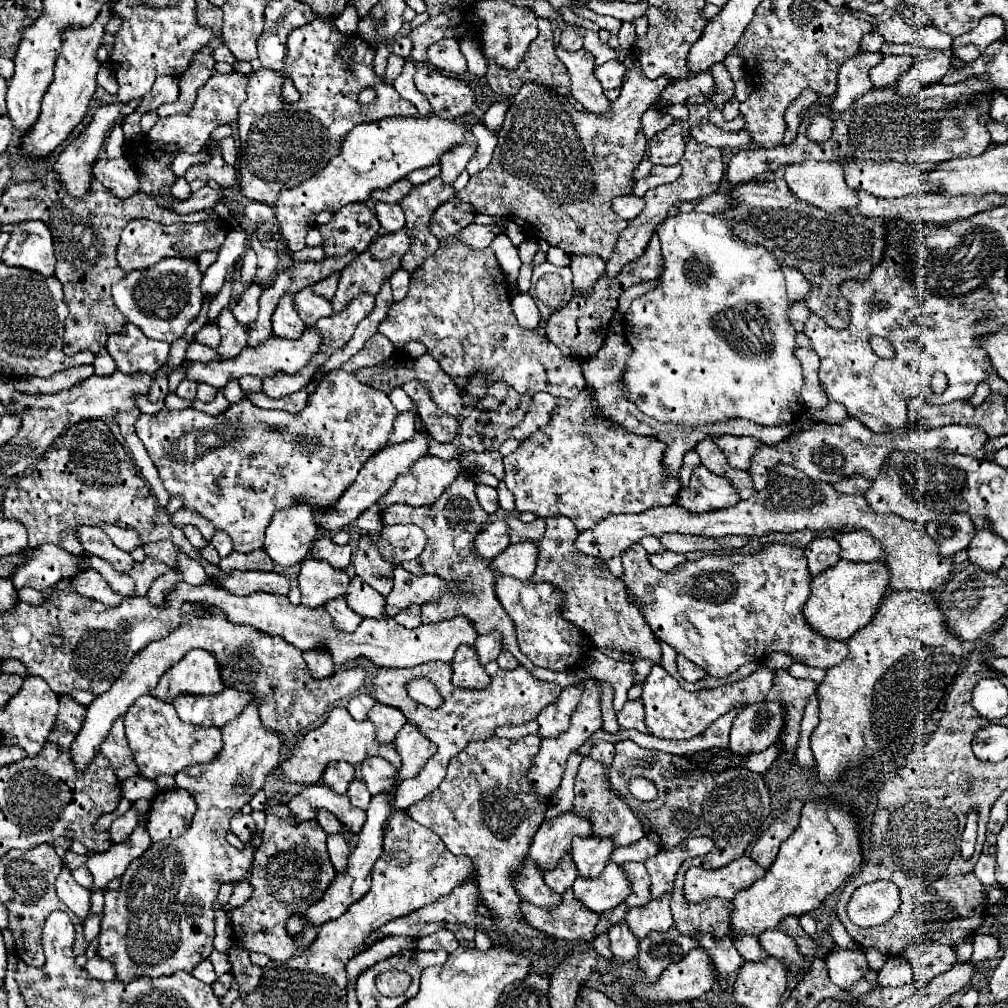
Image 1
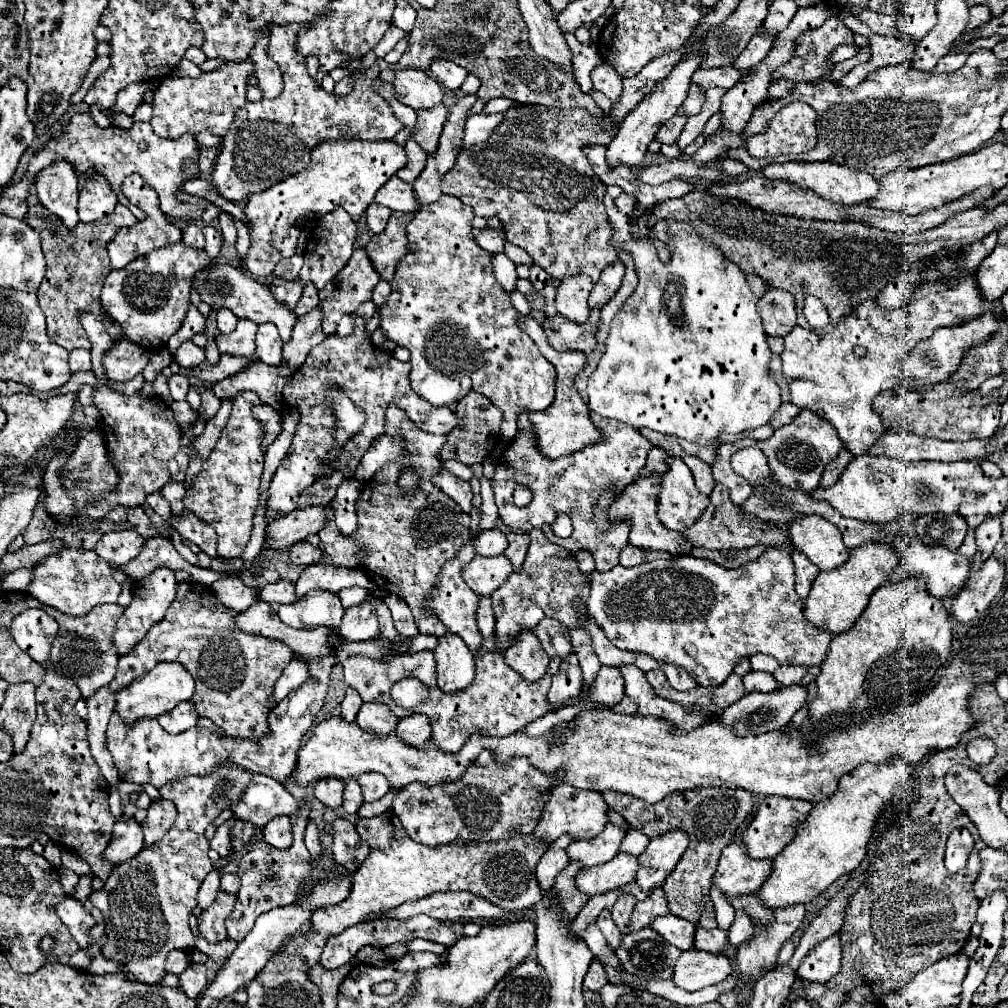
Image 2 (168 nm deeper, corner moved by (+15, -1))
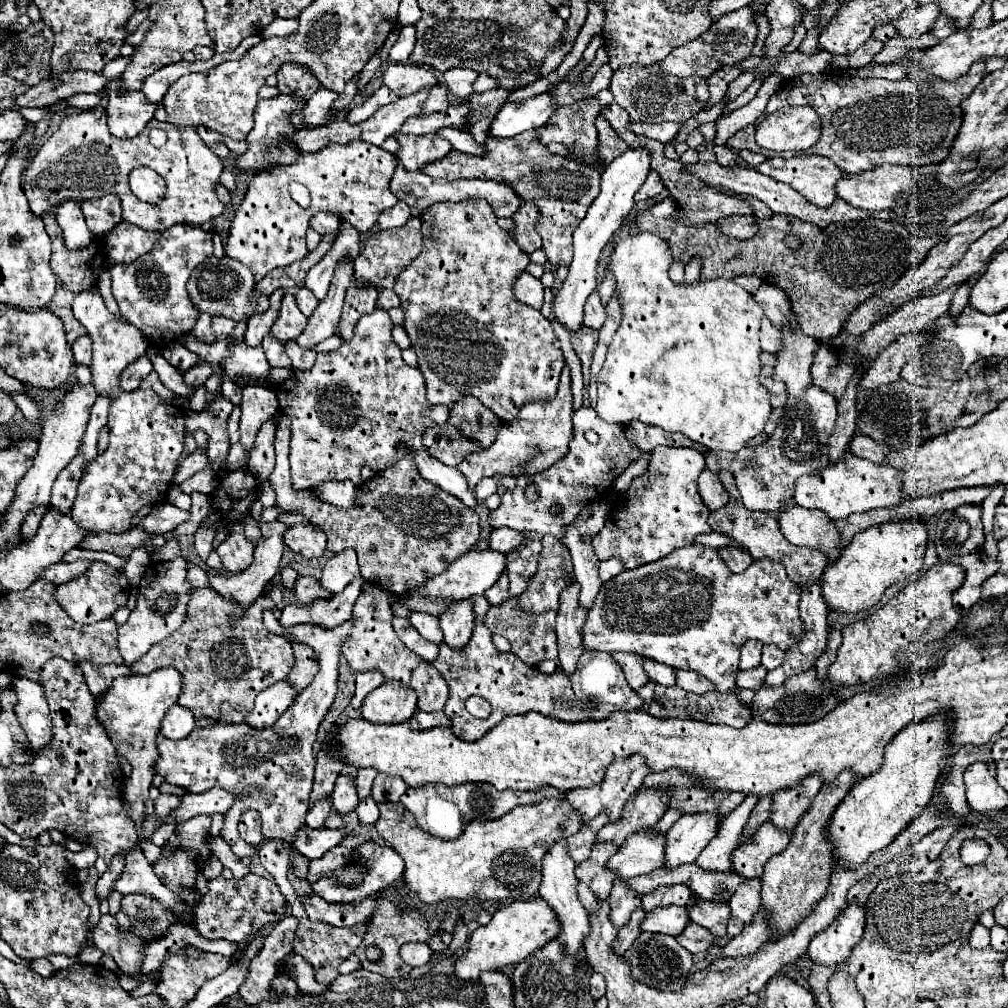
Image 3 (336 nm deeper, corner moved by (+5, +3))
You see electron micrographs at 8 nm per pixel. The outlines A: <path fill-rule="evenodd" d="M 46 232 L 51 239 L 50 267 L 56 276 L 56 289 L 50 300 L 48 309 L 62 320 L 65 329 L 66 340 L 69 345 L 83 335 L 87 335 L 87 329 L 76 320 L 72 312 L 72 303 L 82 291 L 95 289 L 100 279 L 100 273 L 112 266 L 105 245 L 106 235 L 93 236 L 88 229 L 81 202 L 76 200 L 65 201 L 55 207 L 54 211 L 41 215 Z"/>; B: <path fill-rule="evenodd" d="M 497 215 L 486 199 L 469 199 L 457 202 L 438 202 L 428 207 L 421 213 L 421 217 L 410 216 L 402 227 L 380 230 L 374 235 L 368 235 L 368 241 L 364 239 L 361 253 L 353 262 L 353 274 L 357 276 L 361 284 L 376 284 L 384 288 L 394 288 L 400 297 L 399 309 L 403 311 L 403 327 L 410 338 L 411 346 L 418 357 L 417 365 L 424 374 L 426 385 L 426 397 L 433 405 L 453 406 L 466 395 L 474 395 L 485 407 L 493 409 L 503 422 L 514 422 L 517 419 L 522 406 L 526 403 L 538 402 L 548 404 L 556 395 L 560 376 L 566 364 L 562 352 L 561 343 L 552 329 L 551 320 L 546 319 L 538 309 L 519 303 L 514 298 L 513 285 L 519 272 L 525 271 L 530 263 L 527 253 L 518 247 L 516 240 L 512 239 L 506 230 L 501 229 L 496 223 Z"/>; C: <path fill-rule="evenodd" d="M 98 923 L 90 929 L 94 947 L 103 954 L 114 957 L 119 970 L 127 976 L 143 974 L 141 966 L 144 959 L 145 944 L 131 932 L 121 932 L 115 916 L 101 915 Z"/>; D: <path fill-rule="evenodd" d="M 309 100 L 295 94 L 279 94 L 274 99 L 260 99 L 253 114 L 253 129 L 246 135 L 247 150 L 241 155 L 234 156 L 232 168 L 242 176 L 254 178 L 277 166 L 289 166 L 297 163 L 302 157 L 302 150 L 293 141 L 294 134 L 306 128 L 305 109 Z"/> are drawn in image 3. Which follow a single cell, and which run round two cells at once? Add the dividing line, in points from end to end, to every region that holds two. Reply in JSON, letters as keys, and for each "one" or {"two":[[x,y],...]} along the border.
{"A":{"two":[[54,211],[57,225],[63,235],[63,243],[68,249],[85,246],[93,236]]},"B":{"two":[[420,218],[420,250],[397,275],[393,284],[394,287]]},"C":"one","D":"one"}

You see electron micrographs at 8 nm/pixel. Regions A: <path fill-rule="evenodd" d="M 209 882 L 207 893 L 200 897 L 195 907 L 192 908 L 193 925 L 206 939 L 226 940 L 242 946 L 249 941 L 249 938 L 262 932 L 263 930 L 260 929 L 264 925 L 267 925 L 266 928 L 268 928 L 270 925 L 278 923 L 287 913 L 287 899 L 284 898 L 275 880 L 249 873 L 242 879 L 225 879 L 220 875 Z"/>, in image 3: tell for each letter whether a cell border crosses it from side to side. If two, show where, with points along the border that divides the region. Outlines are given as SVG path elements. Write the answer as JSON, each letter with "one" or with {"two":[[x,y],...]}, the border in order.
{"A":"one"}

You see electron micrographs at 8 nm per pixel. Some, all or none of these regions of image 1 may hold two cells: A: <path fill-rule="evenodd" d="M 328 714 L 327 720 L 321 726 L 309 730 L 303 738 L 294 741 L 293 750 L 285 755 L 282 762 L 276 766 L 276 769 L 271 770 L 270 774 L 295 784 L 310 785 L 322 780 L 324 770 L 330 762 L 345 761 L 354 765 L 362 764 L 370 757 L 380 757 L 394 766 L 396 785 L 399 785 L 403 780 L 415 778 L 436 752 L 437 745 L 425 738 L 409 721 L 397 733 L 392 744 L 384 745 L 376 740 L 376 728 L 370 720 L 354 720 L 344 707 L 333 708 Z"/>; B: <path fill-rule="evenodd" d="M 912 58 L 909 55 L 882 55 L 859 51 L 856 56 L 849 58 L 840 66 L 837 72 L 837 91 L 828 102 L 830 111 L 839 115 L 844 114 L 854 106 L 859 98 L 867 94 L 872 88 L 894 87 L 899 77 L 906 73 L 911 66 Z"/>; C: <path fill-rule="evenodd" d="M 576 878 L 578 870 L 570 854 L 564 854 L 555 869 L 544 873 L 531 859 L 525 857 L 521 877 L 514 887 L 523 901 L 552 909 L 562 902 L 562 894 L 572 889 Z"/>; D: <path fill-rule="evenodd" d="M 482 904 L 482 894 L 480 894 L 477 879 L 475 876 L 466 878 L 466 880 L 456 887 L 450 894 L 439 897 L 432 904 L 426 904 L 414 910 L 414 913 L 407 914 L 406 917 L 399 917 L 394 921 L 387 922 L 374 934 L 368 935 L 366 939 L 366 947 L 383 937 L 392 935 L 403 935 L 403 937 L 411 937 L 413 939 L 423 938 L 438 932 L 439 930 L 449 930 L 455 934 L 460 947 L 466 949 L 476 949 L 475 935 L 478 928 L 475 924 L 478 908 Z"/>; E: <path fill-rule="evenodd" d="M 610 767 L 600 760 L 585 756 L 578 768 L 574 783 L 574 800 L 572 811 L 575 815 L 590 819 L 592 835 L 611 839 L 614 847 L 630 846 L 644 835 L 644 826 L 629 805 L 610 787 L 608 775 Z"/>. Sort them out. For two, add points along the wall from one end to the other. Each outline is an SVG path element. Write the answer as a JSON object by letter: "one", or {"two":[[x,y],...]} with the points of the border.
{"A":{"two":[[392,742],[400,757],[400,765],[395,768]]},"B":{"two":[[882,55],[880,62],[869,71],[869,78],[874,86]]},"C":{"two":[[544,873],[542,875],[544,882],[561,895]]},"D":"one","E":"one"}

